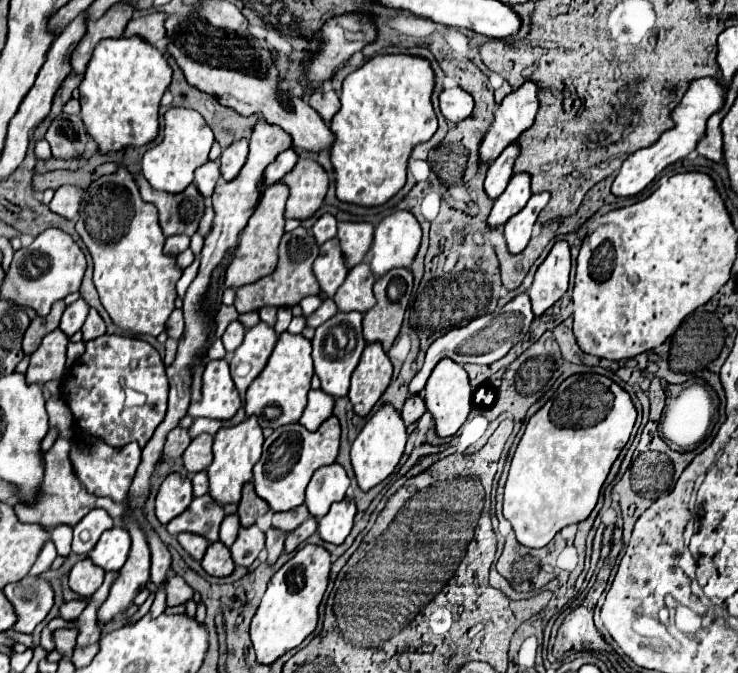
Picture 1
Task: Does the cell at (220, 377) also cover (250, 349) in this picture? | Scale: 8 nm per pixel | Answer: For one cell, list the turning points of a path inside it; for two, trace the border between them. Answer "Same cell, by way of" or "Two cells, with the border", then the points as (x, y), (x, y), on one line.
Two cells, with the border (227, 359), (229, 362), (230, 373), (234, 385), (236, 386), (236, 389), (238, 389), (241, 398), (244, 399)

